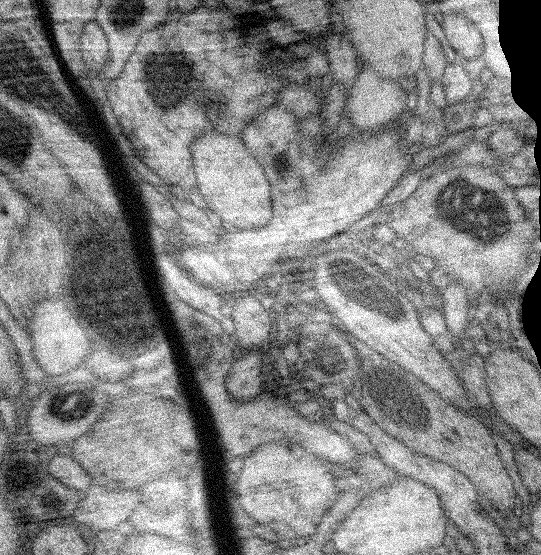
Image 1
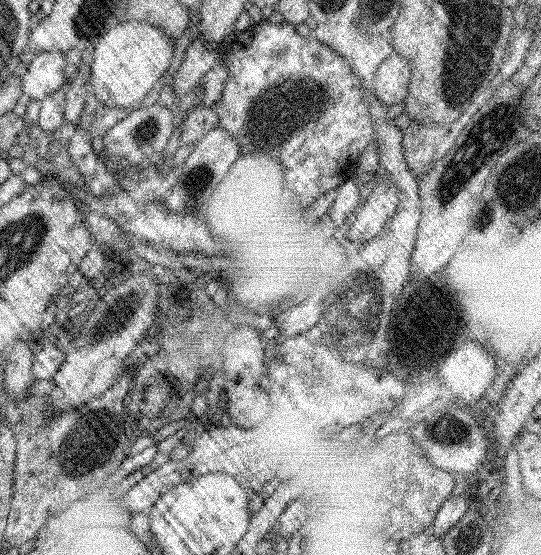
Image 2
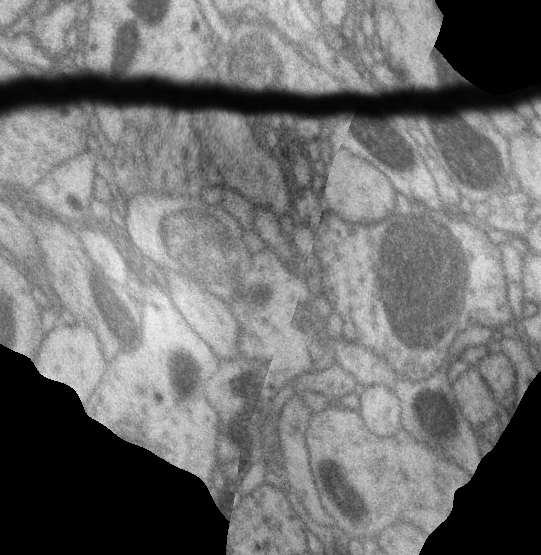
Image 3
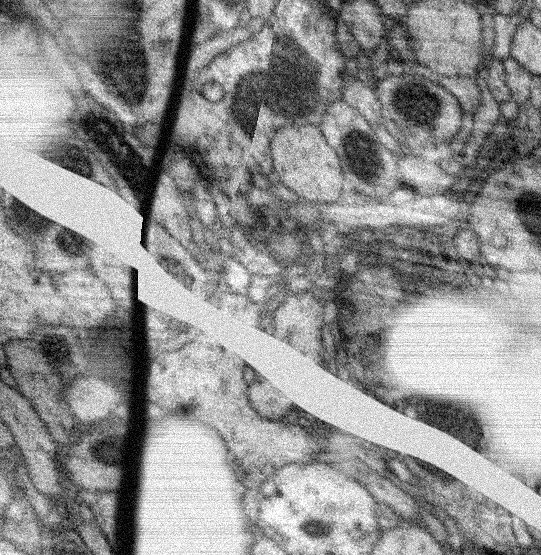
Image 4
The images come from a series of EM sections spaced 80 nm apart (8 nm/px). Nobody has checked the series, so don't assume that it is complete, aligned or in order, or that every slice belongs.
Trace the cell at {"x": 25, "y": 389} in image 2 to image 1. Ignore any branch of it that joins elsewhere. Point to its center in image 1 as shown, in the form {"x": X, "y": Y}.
{"x": 454, "y": 300}

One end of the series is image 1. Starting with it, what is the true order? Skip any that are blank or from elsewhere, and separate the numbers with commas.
1, 2, 4, 3

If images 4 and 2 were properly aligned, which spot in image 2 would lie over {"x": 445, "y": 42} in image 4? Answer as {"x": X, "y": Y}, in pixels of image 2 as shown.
{"x": 121, "y": 72}

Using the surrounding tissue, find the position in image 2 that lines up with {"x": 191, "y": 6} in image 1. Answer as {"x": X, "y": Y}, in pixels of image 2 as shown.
{"x": 295, "y": 23}

